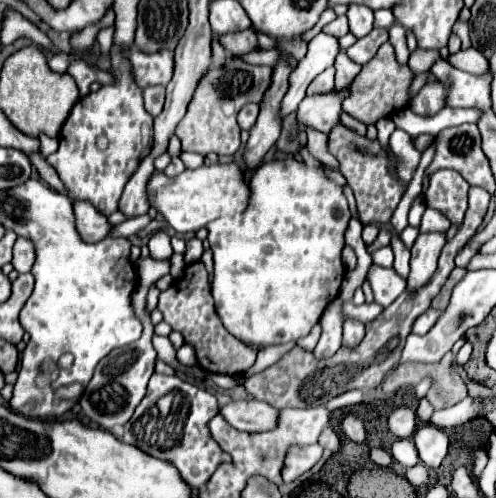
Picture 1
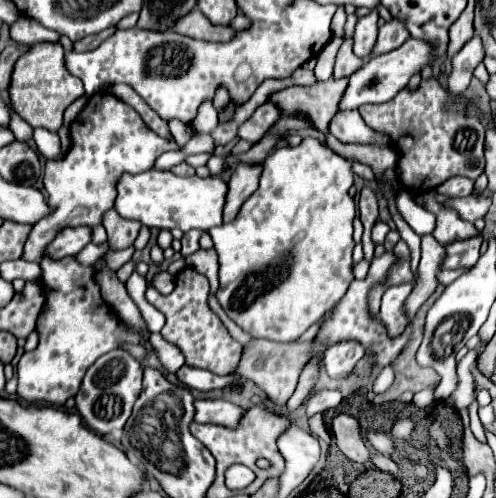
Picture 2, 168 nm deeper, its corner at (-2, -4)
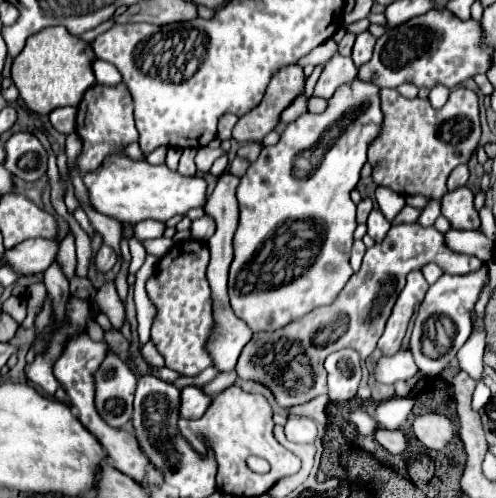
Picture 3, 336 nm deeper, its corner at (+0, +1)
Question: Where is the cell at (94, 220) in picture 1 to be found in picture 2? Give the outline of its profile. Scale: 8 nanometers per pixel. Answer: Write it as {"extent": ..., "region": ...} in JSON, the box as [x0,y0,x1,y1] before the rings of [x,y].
{"extent":[42,226,90,260],"region":[[[78,226],[78,228],[64,228],[56,234],[56,238],[46,246],[42,256],[50,256],[54,260],[74,256],[78,254],[86,244],[90,242],[90,228]]]}

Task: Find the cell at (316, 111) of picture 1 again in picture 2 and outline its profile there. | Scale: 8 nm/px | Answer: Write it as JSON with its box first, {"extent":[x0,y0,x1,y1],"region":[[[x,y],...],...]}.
{"extent":[340,36,436,110],"region":[[[410,36],[400,48],[370,58],[368,62],[362,64],[360,70],[356,70],[350,76],[350,84],[348,84],[348,90],[344,92],[342,102],[340,102],[340,110],[360,108],[362,104],[382,104],[382,102],[392,100],[402,88],[408,86],[408,80],[414,74],[422,72],[424,66],[432,66],[434,60],[436,60],[436,56],[434,56],[432,42],[424,42],[420,38]]]}

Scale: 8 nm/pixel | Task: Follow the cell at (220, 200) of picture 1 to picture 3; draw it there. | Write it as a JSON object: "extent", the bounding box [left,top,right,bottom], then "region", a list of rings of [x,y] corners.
{"extent":[82,155,208,223],"region":[[[110,155],[94,173],[82,177],[96,211],[122,223],[140,223],[146,219],[168,221],[174,215],[186,215],[190,209],[206,207],[208,183],[204,177],[182,177],[166,165],[150,165],[148,161],[132,161],[130,157]]]}

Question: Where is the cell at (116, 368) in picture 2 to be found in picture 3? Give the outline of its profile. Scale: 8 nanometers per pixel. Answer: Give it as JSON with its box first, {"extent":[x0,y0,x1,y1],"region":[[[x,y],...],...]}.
{"extent":[94,349,136,427],"region":[[[108,349],[98,373],[94,373],[94,405],[110,427],[122,427],[132,417],[136,377],[114,349]]]}

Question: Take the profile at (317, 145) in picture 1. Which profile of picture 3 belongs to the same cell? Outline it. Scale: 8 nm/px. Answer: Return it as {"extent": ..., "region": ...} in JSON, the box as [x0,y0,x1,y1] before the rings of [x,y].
{"extent":[314,53,358,99],"region":[[[338,53],[332,57],[332,61],[326,63],[316,87],[314,87],[314,97],[324,97],[330,99],[338,85],[346,85],[346,81],[352,81],[356,77],[358,69],[350,57],[340,57]]]}

